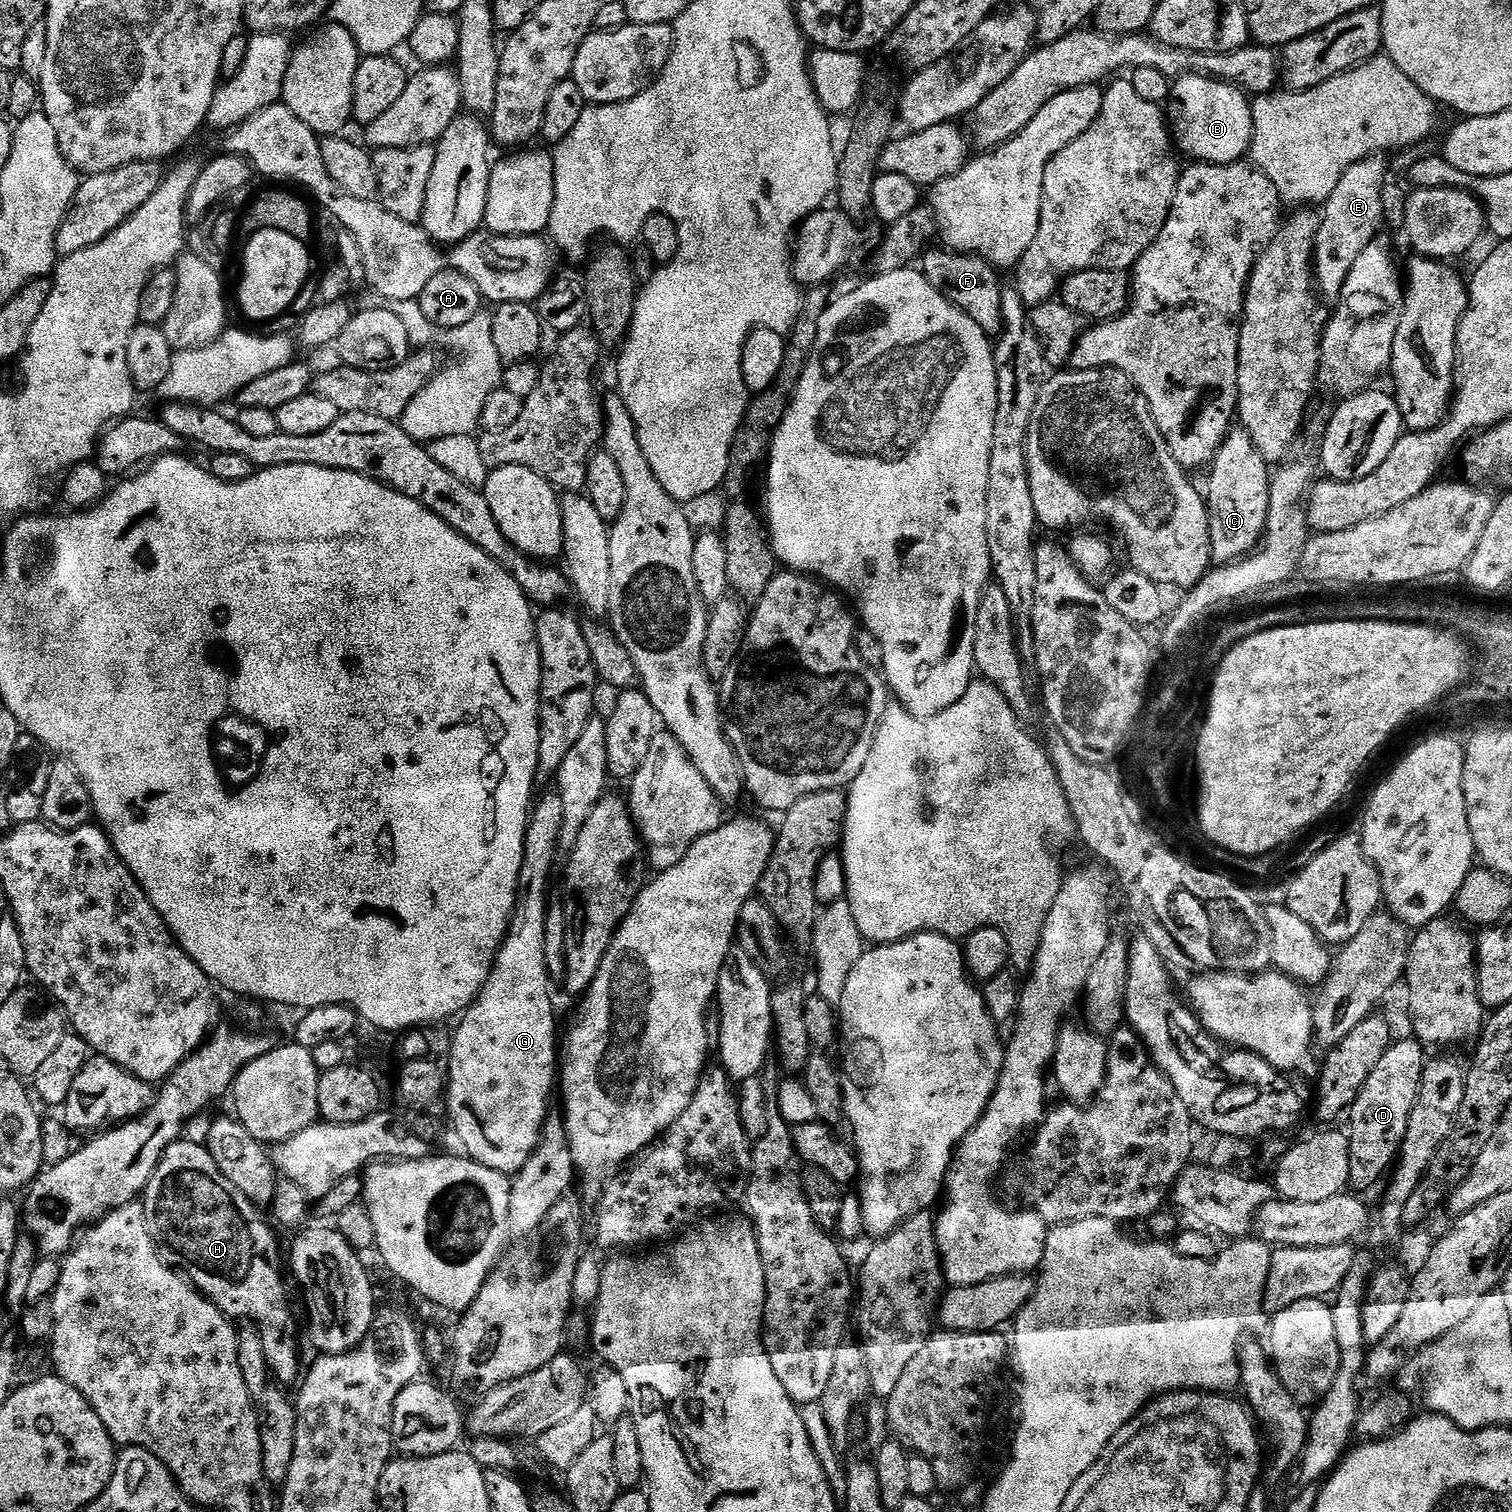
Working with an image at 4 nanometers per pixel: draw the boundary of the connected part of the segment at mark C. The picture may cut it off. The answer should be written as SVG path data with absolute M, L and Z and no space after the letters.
M1236 426L1221 440L1207 472L1206 503L1212 559L1217 565L1228 565L1248 556L1257 547L1264 531L1270 464L1254 446L1243 427Z

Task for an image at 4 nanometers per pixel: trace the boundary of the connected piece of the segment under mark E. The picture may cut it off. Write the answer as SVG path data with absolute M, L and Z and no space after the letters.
M1377 154L1350 166L1350 170L1342 174L1342 182L1334 186L1334 194L1322 205L1324 213L1320 220L1318 216L1310 264L1319 291L1331 298L1339 297L1346 274L1350 274L1350 266L1354 266L1354 258L1377 239L1376 231L1384 220L1384 179L1388 176L1388 164L1384 160L1387 159Z

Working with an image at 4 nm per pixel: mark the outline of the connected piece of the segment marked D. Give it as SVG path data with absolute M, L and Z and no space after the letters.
M1415 1038L1399 1040L1389 1044L1382 1058L1378 1058L1378 1066L1374 1066L1366 1078L1350 1109L1352 1132L1348 1142L1348 1184L1351 1187L1368 1188L1384 1171L1385 1175L1393 1167L1400 1143L1404 1141L1408 1119L1422 1082L1426 1048Z

